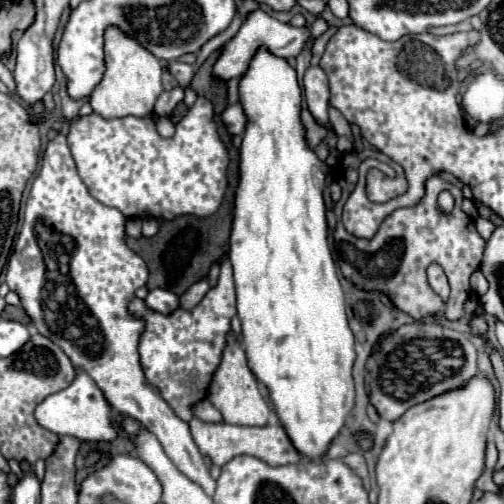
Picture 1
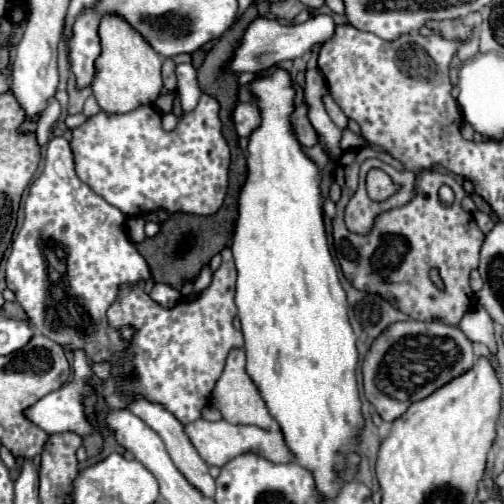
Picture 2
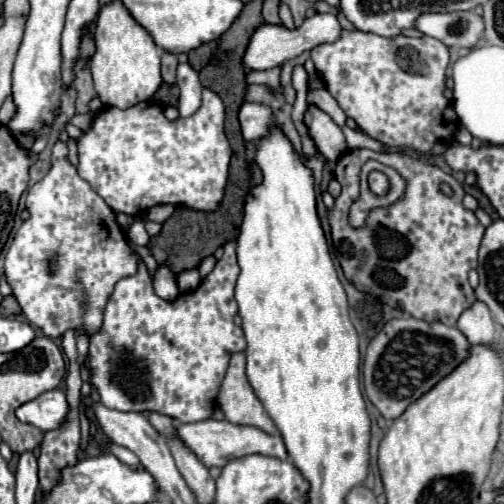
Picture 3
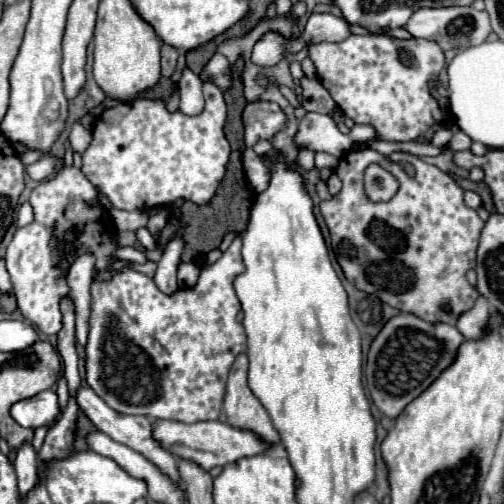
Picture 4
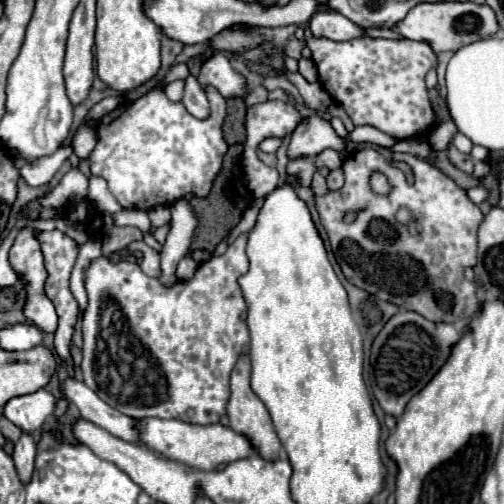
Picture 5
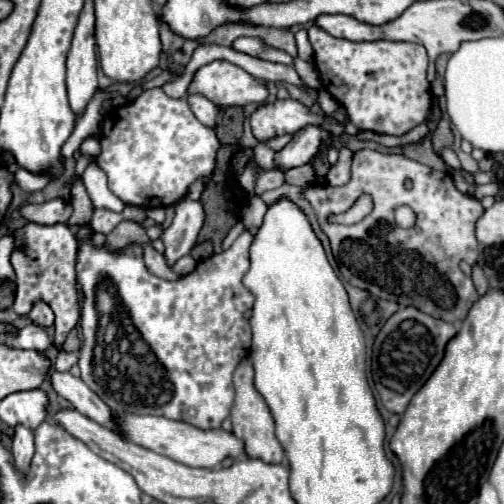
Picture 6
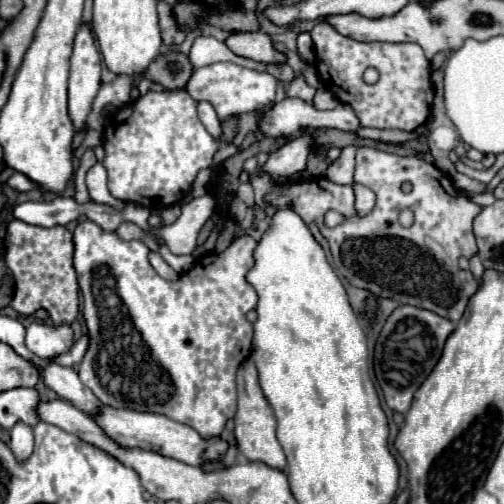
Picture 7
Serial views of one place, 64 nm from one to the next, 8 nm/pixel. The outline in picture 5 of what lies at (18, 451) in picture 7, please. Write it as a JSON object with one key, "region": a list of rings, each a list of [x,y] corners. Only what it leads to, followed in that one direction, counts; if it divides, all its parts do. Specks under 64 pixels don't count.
{"region":[[[22,430],[20,440],[14,444],[14,452],[12,452],[18,476],[22,482],[30,482],[32,478],[32,470],[34,470],[34,458],[36,458],[36,442],[32,438],[30,432]]]}

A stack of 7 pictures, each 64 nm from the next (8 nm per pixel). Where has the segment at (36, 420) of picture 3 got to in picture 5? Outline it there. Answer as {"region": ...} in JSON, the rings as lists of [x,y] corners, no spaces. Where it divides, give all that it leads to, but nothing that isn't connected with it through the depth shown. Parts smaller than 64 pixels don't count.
{"region":[[[44,388],[8,400],[8,404],[2,410],[4,418],[8,418],[12,424],[28,432],[38,430],[52,412],[54,412],[54,396]]]}

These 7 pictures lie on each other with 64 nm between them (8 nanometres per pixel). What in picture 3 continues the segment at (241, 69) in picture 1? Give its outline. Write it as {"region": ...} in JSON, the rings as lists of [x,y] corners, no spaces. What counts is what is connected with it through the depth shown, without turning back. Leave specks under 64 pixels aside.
{"region":[[[314,14],[310,18],[304,20],[304,24],[296,30],[288,30],[284,26],[276,26],[276,24],[262,24],[256,28],[256,32],[252,34],[246,54],[244,54],[244,66],[250,70],[268,70],[268,68],[276,68],[282,62],[300,56],[306,50],[312,50],[318,44],[324,42],[336,42],[340,38],[342,26],[338,24],[338,18],[334,14]]]}

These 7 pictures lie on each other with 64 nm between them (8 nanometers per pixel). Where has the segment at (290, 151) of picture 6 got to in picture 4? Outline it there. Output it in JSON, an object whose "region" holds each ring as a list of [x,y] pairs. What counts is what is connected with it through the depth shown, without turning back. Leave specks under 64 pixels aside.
{"region":[[[308,114],[302,118],[294,142],[298,148],[328,152],[336,158],[342,158],[352,148],[352,142],[336,128],[336,122],[330,116],[320,114]]]}

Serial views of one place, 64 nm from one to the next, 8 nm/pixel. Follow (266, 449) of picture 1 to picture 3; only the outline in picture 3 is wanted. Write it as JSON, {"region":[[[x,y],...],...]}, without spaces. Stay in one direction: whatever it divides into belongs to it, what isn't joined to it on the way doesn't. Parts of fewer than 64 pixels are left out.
{"region":[[[202,420],[202,422],[192,422],[192,424],[176,424],[176,438],[184,442],[184,446],[196,454],[196,458],[206,466],[218,466],[222,468],[224,464],[228,464],[234,458],[240,456],[248,456],[248,454],[264,454],[264,456],[274,456],[274,458],[282,458],[286,460],[286,446],[280,438],[280,434],[266,434],[254,426],[236,426],[230,424],[228,420]]]}

